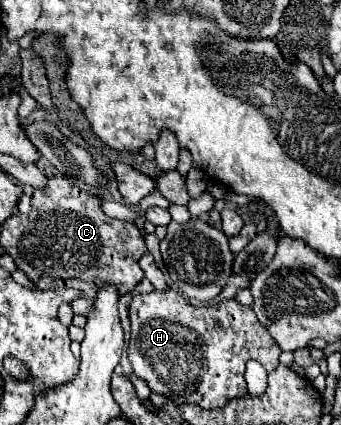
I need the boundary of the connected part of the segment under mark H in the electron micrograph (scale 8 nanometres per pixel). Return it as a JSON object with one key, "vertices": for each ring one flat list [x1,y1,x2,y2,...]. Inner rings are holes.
{"vertices":[[153,290,151,294,139,294,133,298,129,306,131,320,131,340,129,340,129,360,133,364,133,372,143,378,149,388,157,394,171,398,175,404,199,404,201,408,217,408,227,400,243,396,245,386,245,364,249,360,257,360,265,366,267,372,279,366,279,344,267,334,267,330,257,322,251,306,241,306,235,300,211,304,205,308,191,306,179,292,175,290]]}

